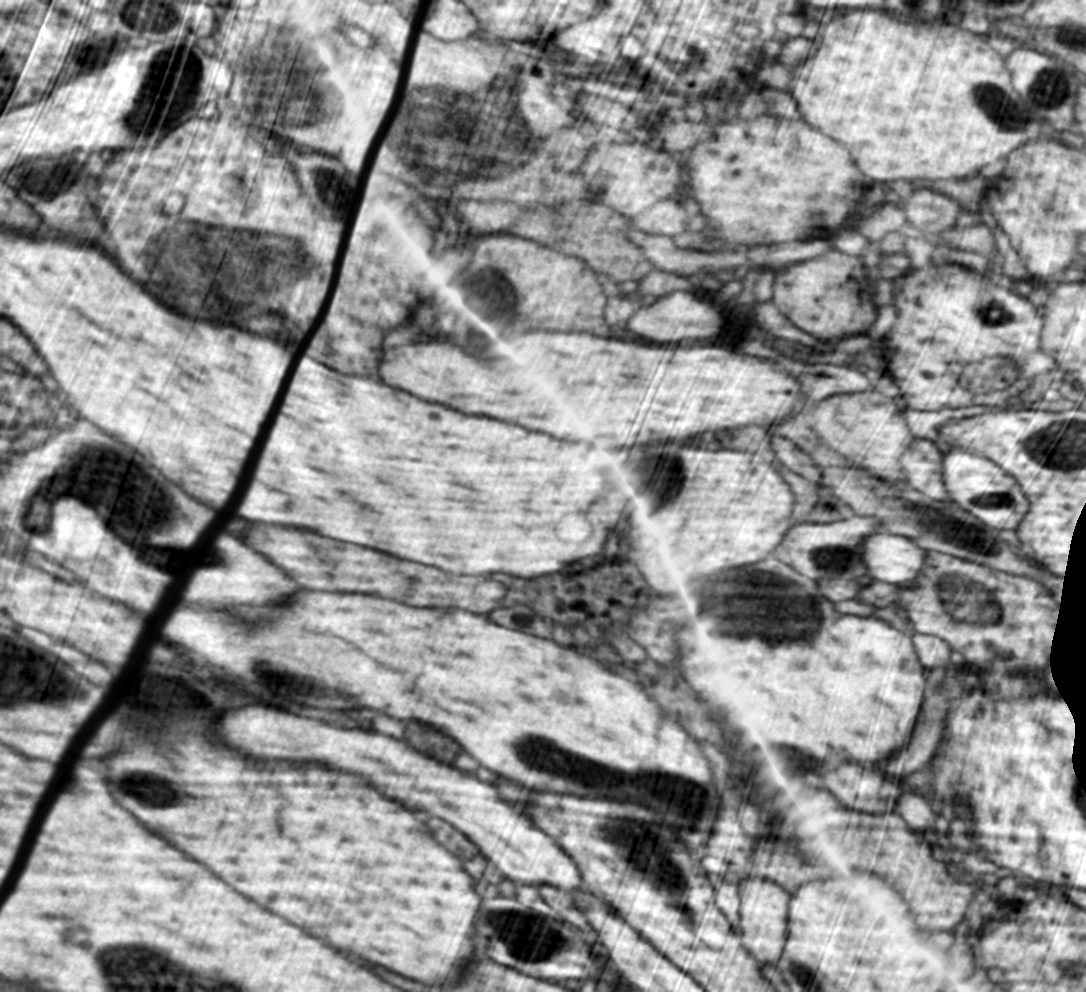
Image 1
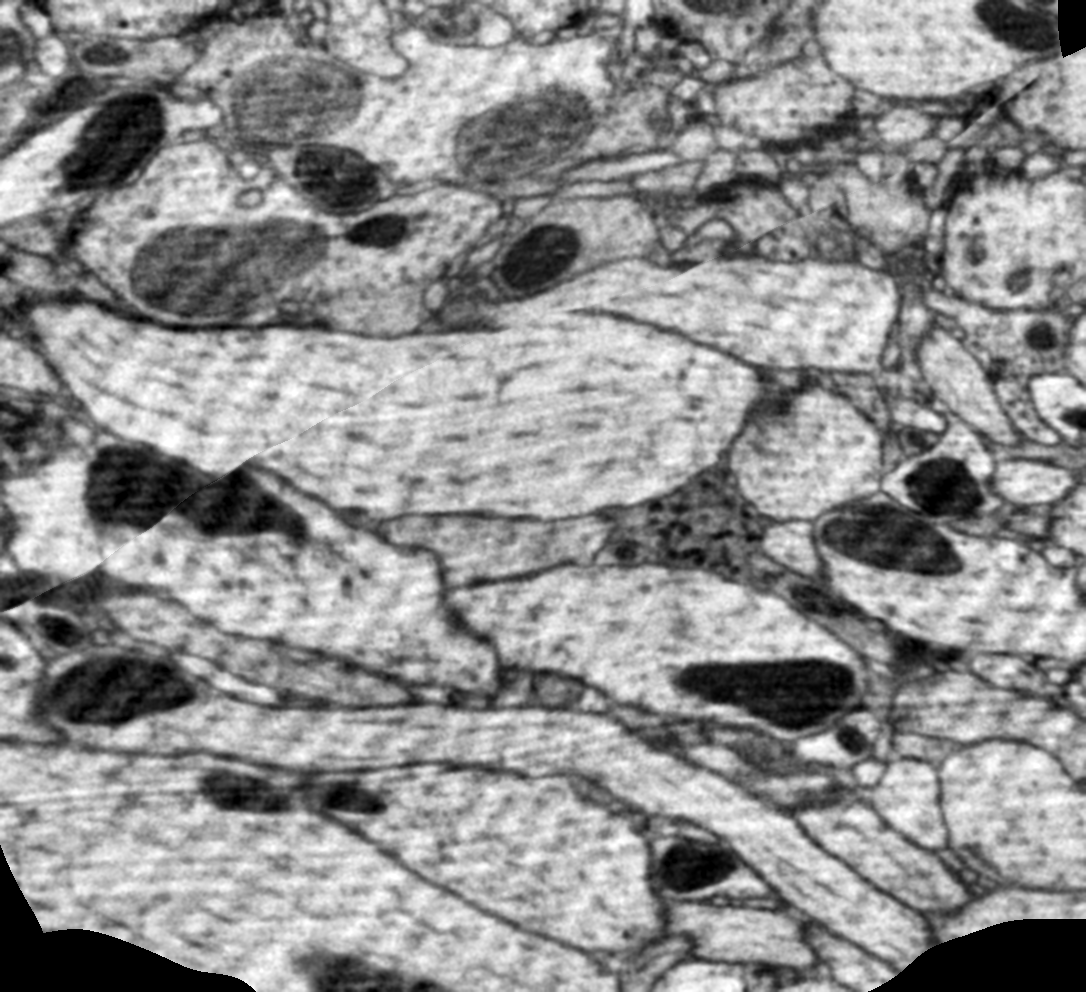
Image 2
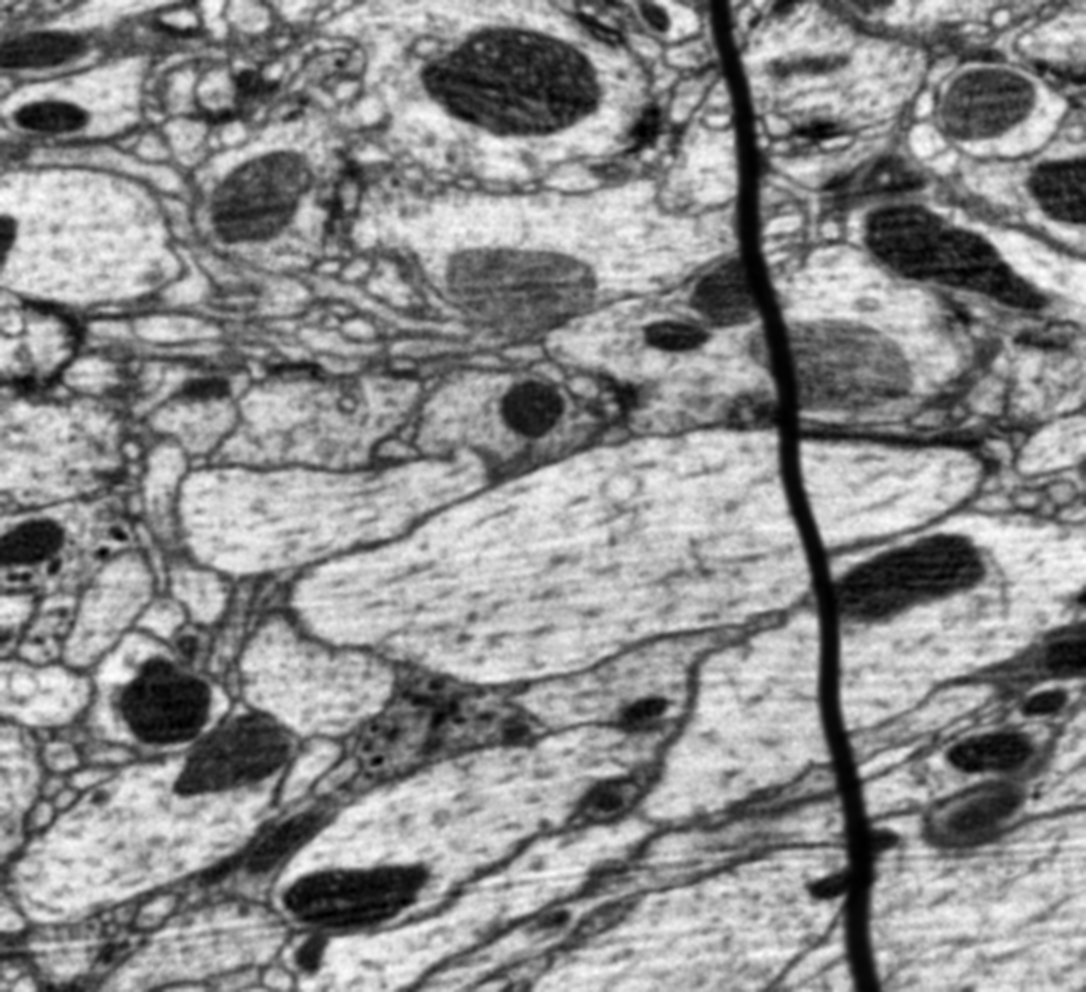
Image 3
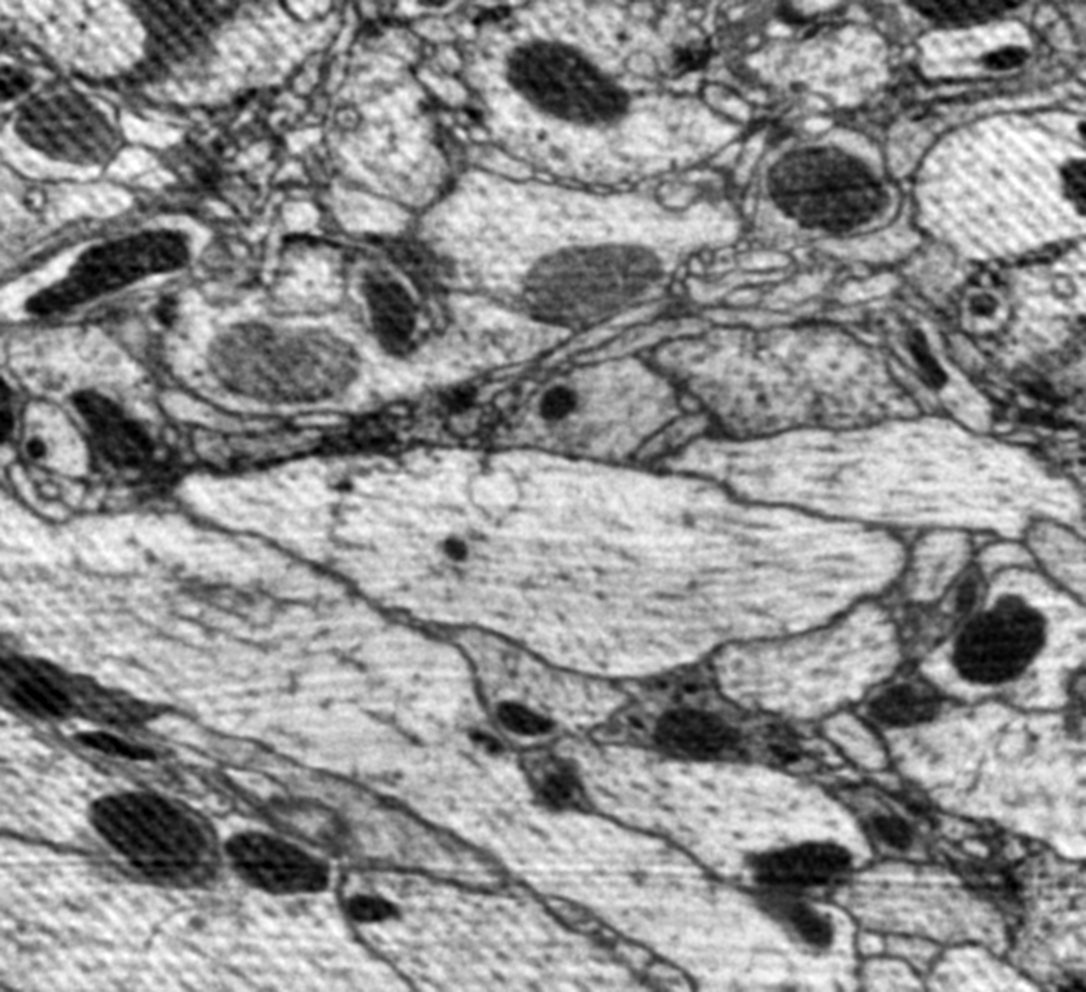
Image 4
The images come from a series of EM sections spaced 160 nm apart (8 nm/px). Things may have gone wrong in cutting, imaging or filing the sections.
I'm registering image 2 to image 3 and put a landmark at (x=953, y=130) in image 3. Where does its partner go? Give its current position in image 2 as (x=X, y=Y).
(x=38, y=68)

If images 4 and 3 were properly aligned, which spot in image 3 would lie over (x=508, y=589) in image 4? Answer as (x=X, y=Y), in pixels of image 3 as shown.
(x=616, y=598)

